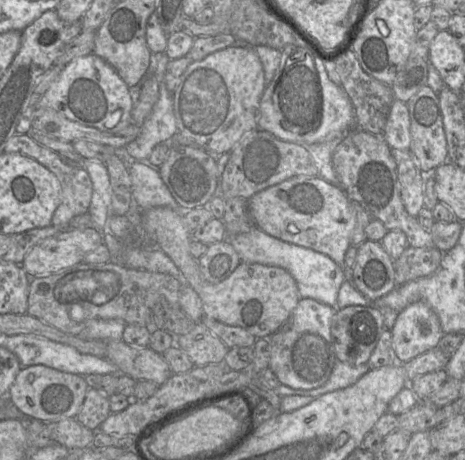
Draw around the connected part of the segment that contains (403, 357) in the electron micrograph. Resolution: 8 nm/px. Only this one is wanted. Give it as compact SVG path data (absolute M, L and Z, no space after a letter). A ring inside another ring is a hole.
M427 303L408 305L398 313L391 329L396 362L406 363L432 350L443 335L439 318Z

